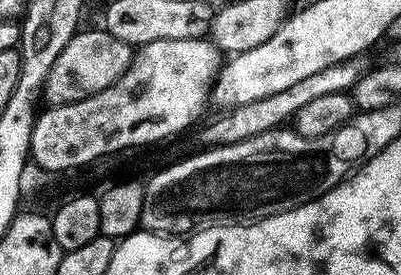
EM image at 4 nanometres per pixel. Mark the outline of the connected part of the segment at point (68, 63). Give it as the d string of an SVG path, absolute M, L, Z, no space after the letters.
M104 29L78 30L63 49L63 53L55 57L55 63L46 73L43 82L43 99L45 97L46 104L62 107L107 89L125 71L134 53L134 48L130 44L119 41Z

